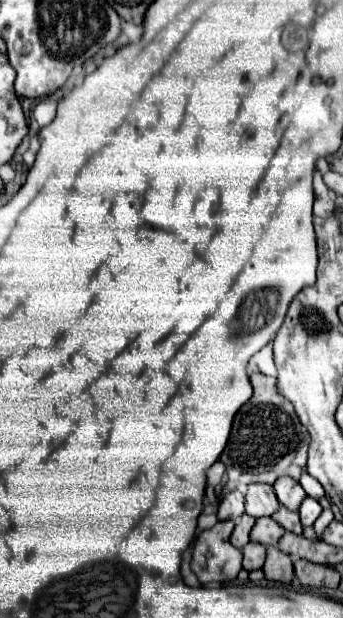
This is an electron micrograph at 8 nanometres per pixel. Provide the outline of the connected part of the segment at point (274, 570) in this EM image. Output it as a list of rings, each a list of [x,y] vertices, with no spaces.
[[[275,546],[267,548],[267,562],[263,566],[263,572],[267,580],[289,584],[293,580],[293,560]]]

